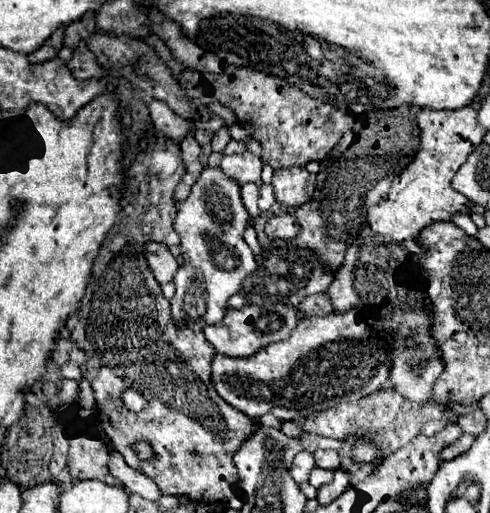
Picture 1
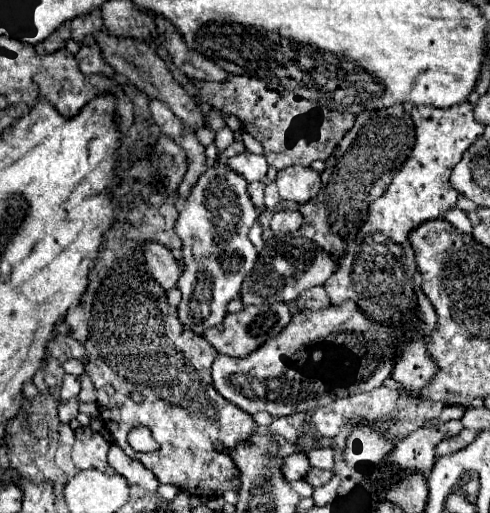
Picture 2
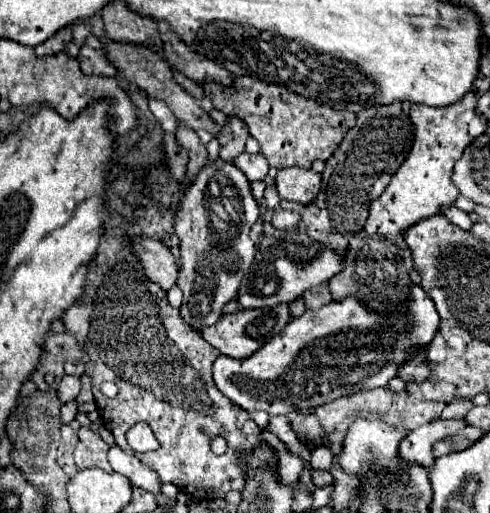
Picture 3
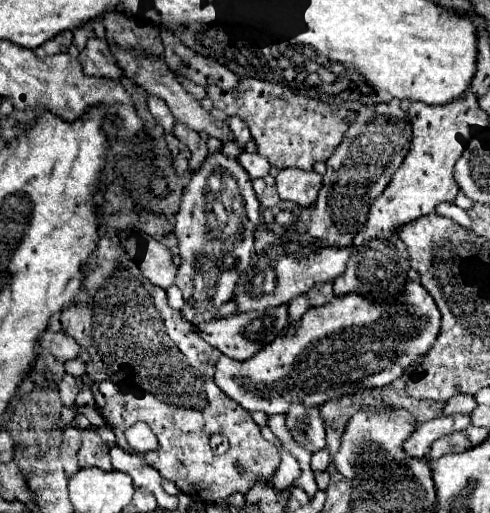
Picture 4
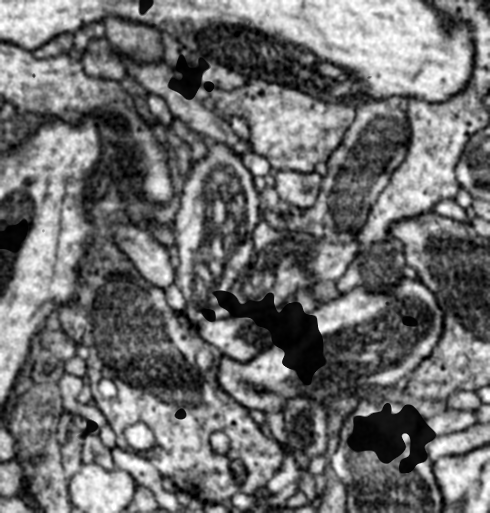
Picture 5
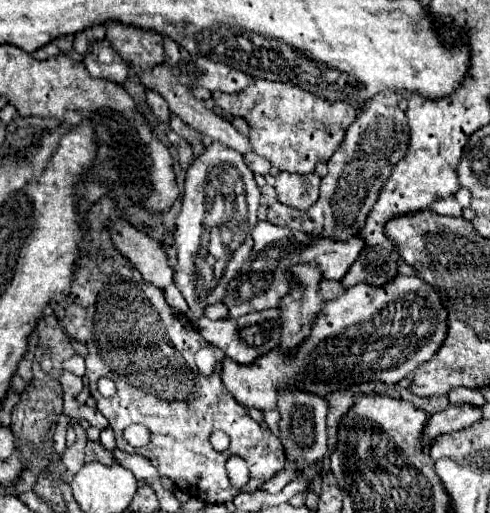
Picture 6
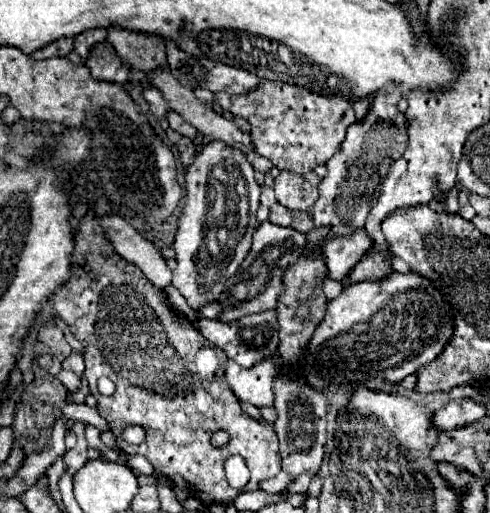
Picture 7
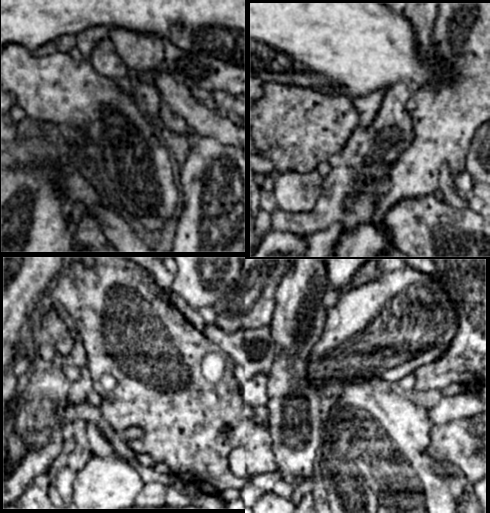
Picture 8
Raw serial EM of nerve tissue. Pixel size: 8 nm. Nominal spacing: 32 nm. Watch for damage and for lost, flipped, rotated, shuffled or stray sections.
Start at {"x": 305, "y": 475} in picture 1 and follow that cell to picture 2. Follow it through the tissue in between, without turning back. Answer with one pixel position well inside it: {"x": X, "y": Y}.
{"x": 296, "y": 467}

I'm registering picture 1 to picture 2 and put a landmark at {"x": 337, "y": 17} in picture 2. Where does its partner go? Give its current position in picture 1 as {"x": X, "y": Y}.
{"x": 344, "y": 11}

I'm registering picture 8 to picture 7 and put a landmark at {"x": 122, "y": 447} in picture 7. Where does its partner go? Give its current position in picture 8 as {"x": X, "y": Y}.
{"x": 125, "y": 445}

